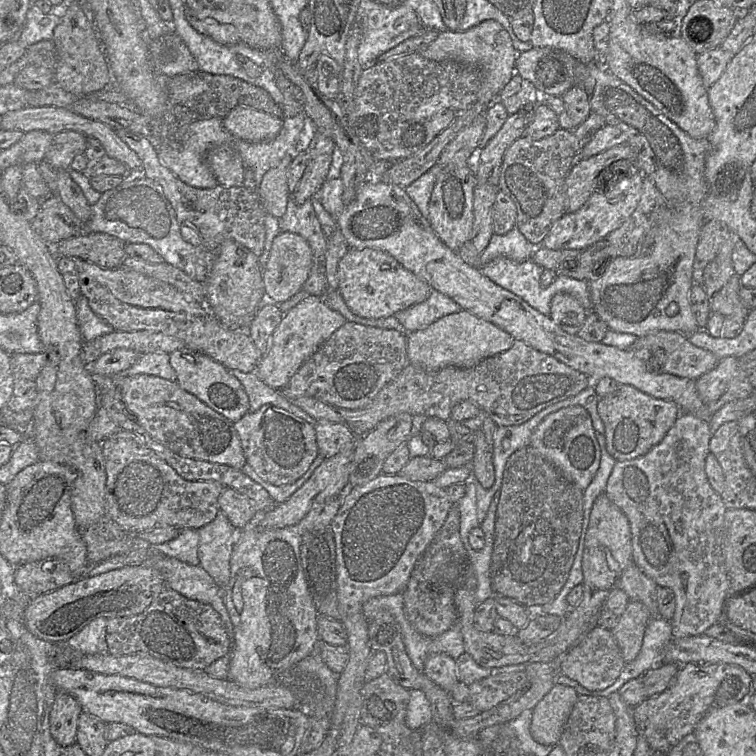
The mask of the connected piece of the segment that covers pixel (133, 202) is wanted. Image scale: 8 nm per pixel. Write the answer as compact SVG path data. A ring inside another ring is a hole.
M146 177L122 180L117 187L102 193L90 210L90 219L82 225L82 234L100 232L119 239L125 245L148 245L165 263L180 269L193 280L205 282L216 251L196 247L183 239L175 210L162 187L153 180Z

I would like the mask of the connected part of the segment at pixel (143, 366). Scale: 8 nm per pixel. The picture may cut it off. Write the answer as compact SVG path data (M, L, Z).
M152 353L139 356L139 359L130 368L116 376L115 382L118 385L118 379L120 378L143 374L176 382L177 376L169 360L170 357L167 353Z

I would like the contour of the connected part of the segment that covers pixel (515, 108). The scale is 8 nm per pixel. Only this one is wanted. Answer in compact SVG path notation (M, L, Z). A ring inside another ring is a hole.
M514 74L501 91L498 100L504 105L509 115L519 113L525 106L536 106L541 96L530 81Z

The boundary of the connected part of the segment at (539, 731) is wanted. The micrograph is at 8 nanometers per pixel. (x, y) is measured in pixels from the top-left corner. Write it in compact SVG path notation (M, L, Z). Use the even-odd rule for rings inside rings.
M555 684L533 708L531 735L542 745L556 746L579 694L569 686Z

